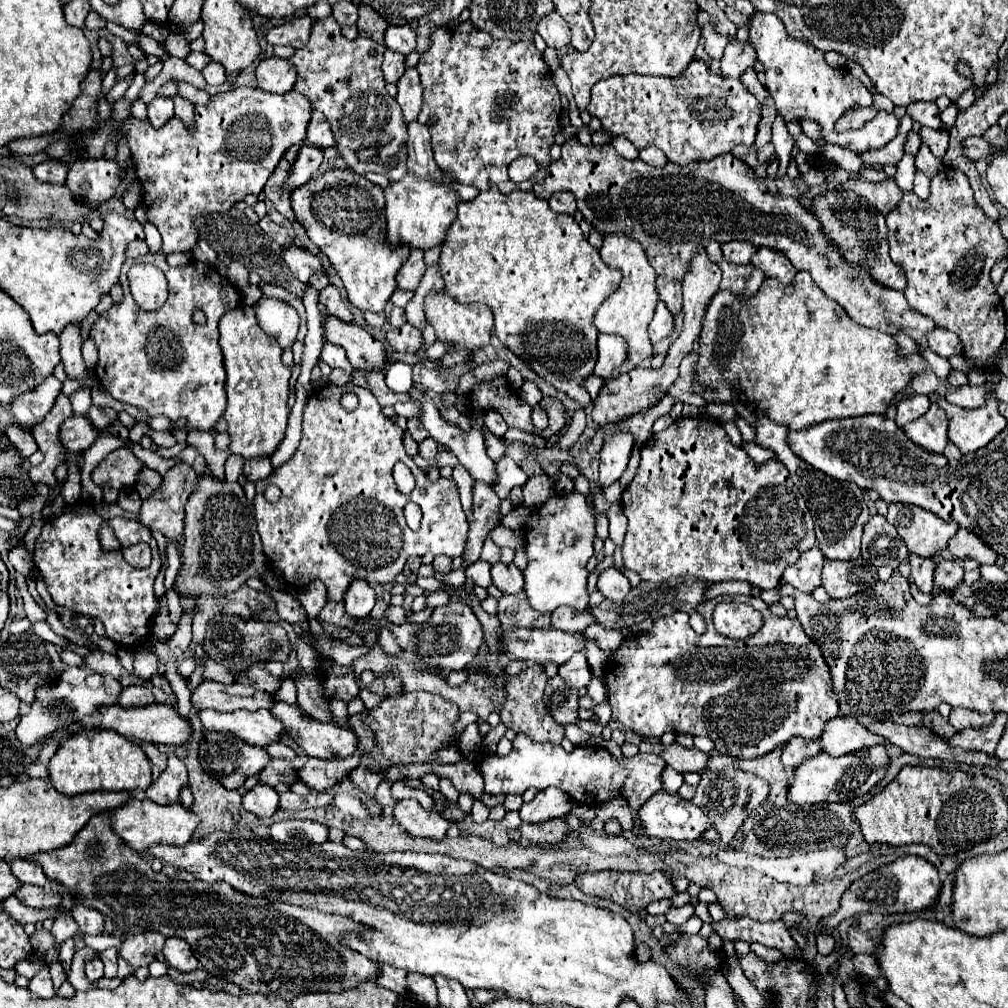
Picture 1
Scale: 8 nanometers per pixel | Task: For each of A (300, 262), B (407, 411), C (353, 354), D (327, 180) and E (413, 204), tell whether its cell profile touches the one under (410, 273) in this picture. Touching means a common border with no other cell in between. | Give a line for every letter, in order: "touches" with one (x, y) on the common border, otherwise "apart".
A: apart
B: apart
C: apart
D: touches (400, 267)
E: touches (418, 248)

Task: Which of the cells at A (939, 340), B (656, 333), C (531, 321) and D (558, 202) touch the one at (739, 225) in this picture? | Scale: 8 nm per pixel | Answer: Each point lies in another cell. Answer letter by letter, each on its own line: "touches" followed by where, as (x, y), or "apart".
A: touches (925, 336)
B: touches (667, 308)
C: touches (538, 197)
D: touches (571, 193)

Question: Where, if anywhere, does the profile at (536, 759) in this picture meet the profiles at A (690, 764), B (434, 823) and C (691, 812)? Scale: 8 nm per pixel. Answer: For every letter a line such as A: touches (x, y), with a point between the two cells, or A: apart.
A: touches (655, 754)
B: apart
C: touches (640, 809)

